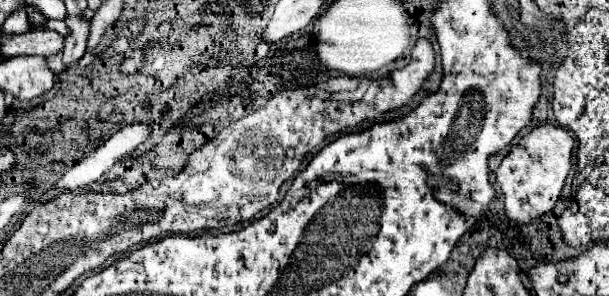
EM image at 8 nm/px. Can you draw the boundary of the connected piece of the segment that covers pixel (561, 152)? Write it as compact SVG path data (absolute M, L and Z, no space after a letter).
M543 124L523 136L511 152L503 158L501 166L497 168L497 184L505 194L505 214L519 222L529 224L531 220L547 214L559 200L563 182L567 172L571 170L571 152L573 152L573 138L561 126Z

